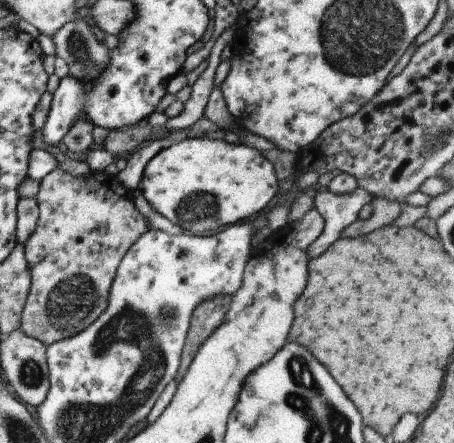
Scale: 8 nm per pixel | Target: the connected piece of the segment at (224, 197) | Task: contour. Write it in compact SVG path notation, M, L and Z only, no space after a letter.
M199 137L161 148L145 164L139 189L151 208L192 235L251 219L277 192L273 165L254 148Z

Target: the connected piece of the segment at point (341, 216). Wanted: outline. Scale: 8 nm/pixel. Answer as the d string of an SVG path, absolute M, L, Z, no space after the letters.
M357 187L353 192L336 195L325 191L315 193L312 200L314 209L324 220L321 234L305 249L306 257L311 260L325 252L333 244L341 230L357 219L357 212L363 204L373 198L367 189Z

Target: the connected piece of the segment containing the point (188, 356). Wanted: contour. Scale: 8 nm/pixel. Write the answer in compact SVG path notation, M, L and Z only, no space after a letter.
M221 295L204 300L194 308L180 355L180 363L174 376L177 383L183 378L202 342L205 342L207 337L211 336L211 333L224 321L223 317L231 301L232 295Z

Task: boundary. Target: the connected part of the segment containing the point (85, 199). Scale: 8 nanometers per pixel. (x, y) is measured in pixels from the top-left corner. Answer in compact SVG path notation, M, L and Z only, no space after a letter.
M55 167L55 170L44 175L40 180L39 191L35 196L38 204L38 217L33 232L27 237L23 244L24 257L27 263L30 276L30 287L20 314L20 329L31 338L42 342L45 346L59 342L60 340L75 336L85 330L105 310L108 301L108 290L110 289L114 274L116 273L119 261L129 250L129 247L144 233L147 232L149 224L144 216L135 208L132 201L131 191L126 189L115 174L106 170L89 171L86 175L71 176L62 169Z

